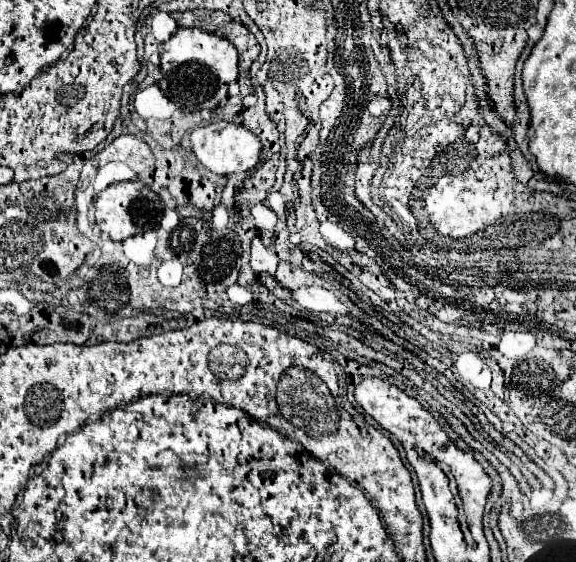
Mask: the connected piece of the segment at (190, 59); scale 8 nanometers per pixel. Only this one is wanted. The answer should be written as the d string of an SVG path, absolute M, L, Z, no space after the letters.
M178 28L170 40L162 44L160 54L160 72L162 78L158 82L160 90L170 98L178 108L182 110L202 110L202 108L216 108L222 98L228 94L228 84L236 80L238 76L238 52L236 48L226 40L212 32L200 30L200 28Z

